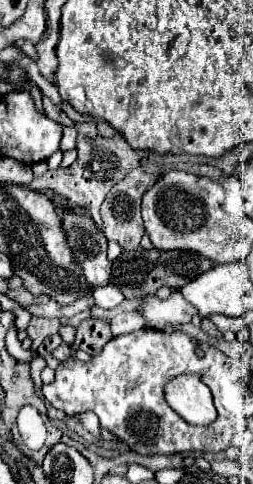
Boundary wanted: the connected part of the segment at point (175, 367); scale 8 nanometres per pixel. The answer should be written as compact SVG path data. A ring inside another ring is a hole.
M143 328L113 338L87 364L79 364L71 358L63 362L63 366L55 372L53 384L43 384L43 396L51 402L51 406L63 410L65 414L95 412L103 428L139 454L217 454L231 444L235 432L227 412L229 404L225 404L221 394L223 376L229 378L229 372L233 372L231 368L231 360L207 342L189 338L179 330L167 334L161 330ZM187 372L201 376L215 398L219 416L211 426L189 426L173 416L163 400L163 382Z

